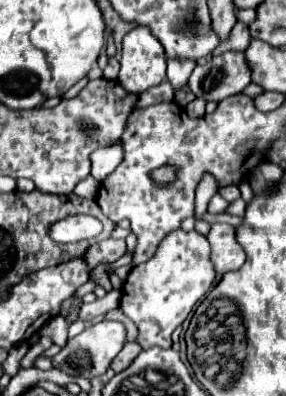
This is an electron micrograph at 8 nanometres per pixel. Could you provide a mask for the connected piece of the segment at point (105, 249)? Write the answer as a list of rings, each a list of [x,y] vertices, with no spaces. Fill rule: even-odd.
[[[108,238],[108,240],[92,244],[84,256],[86,256],[86,262],[92,270],[100,262],[108,262],[108,264],[116,262],[120,256],[124,256],[124,252],[126,252],[126,242],[124,240]]]

